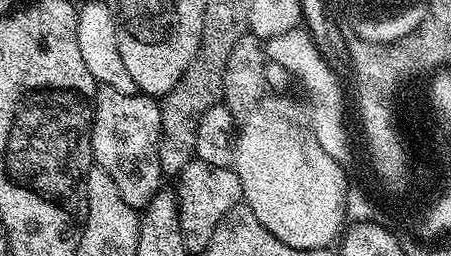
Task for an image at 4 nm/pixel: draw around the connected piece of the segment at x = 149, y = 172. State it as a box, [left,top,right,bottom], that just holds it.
[91,86,165,209]

